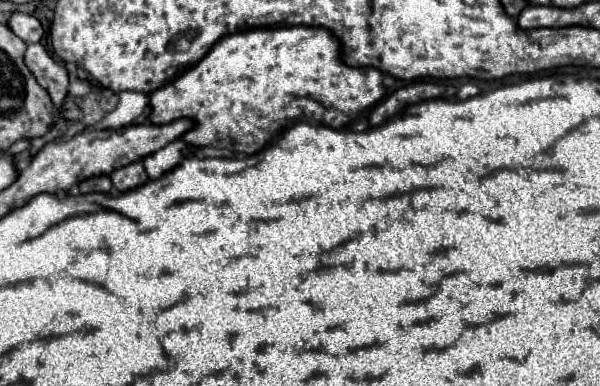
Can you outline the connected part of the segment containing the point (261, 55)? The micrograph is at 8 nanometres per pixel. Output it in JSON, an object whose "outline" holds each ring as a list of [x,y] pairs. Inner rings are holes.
{"outline":[[[292,26],[292,28],[268,28],[268,30],[246,30],[232,36],[220,38],[210,52],[190,70],[180,74],[172,84],[166,84],[152,94],[150,100],[150,122],[168,124],[176,118],[190,118],[192,128],[182,136],[192,146],[214,146],[228,148],[244,154],[260,152],[288,122],[300,118],[304,122],[320,122],[334,130],[344,128],[356,120],[364,110],[372,108],[384,96],[382,72],[376,68],[352,68],[340,58],[340,44],[326,28]]]}

